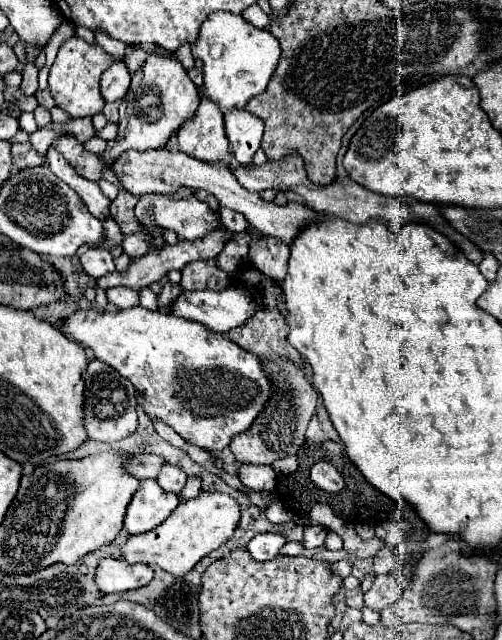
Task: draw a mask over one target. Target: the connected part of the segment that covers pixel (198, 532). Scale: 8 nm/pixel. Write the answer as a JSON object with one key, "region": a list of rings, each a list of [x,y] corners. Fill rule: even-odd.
{"region":[[[199,493],[199,497],[189,499],[185,503],[179,503],[175,513],[171,513],[171,517],[167,517],[167,521],[163,521],[163,525],[159,525],[159,529],[153,529],[151,533],[129,537],[127,543],[121,547],[121,551],[123,551],[121,559],[125,559],[131,565],[133,563],[159,565],[163,571],[181,577],[181,575],[189,573],[205,555],[219,549],[233,535],[237,521],[239,521],[239,507],[237,507],[237,501],[233,497],[229,497],[225,493]]]}

